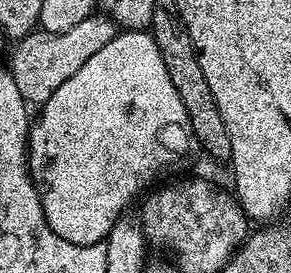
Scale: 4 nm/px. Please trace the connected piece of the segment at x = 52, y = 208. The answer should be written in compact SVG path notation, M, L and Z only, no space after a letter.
M120 30L117 31L116 37L98 54L93 54L90 59L39 109L40 117L33 119L30 124L28 133L28 169L32 173L33 181L37 188L40 189L40 201L46 214L46 222L50 222L50 230L58 234L58 238L66 238L66 242L74 242L78 246L95 246L108 239L112 227L119 222L120 218L129 210L128 203L131 202L132 196L139 194L143 188L151 186L155 180L167 181L167 176L172 176L175 172L184 172L196 160L196 152L201 151L198 138L190 126L190 118L186 114L186 106L182 106L182 98L178 98L178 90L174 90L174 82L170 82L170 73L166 71L166 62L162 62L162 50L158 50L158 42L154 42L151 31L148 30Z

